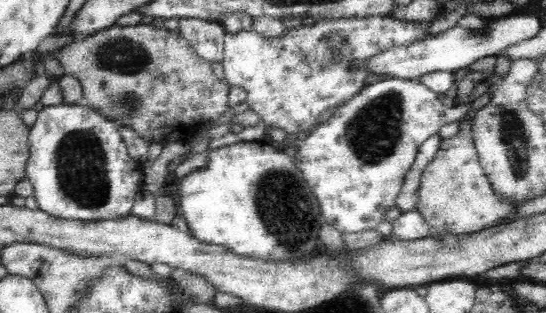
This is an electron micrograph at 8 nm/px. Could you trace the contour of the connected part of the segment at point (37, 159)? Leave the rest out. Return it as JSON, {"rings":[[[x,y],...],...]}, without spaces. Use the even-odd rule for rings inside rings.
{"rings":[[[77,104],[50,105],[38,113],[30,128],[30,161],[26,165],[26,177],[34,183],[38,209],[51,216],[85,222],[124,219],[130,215],[136,193],[143,187],[140,165],[130,157],[118,126],[99,116],[94,109]]]}

